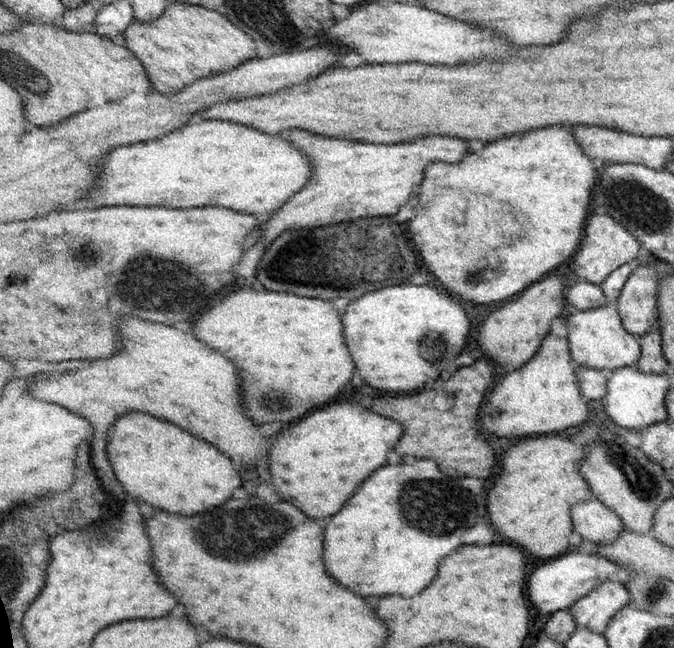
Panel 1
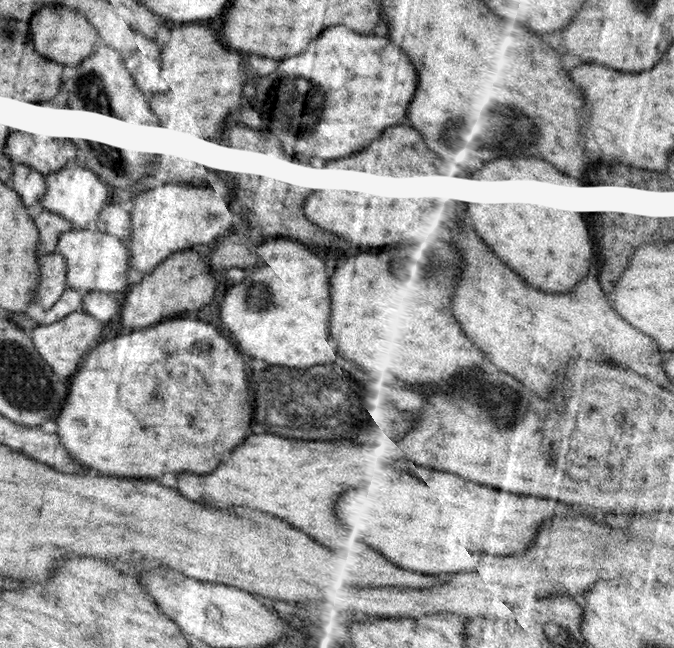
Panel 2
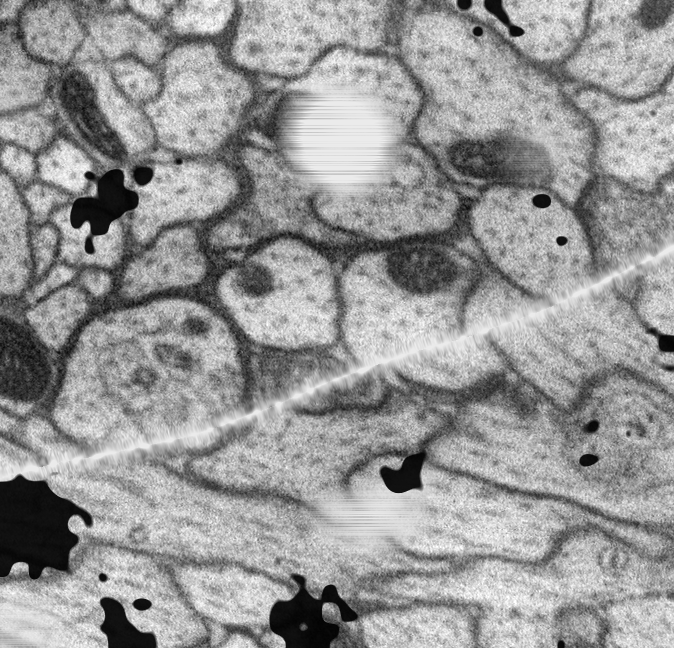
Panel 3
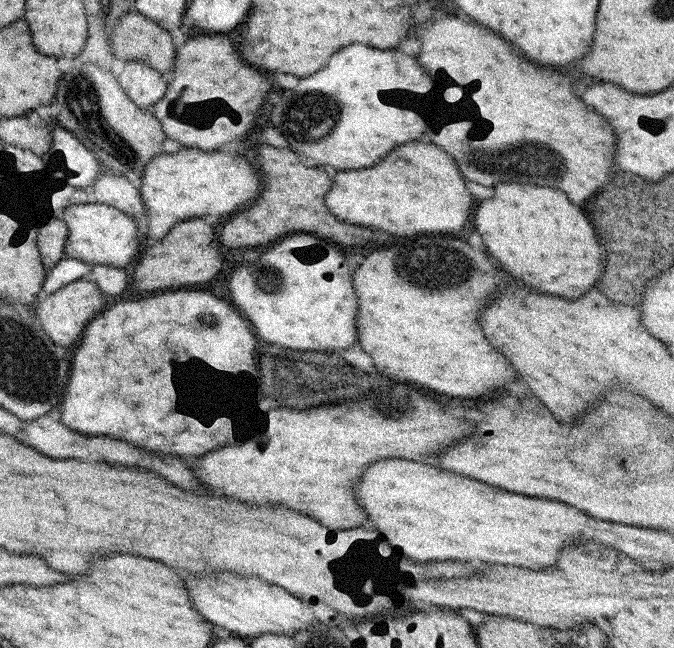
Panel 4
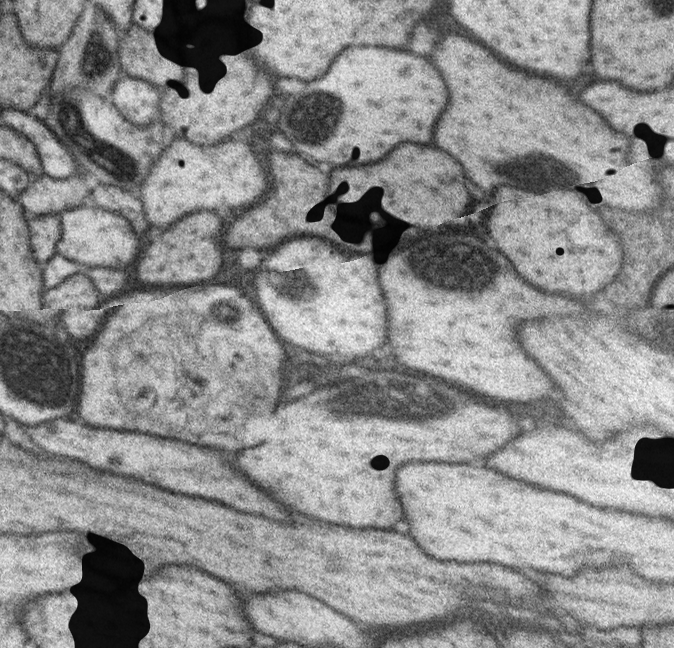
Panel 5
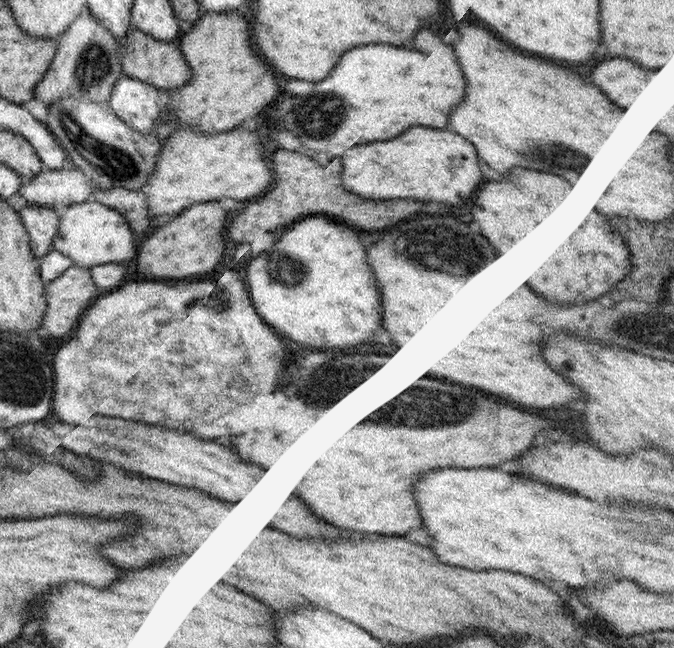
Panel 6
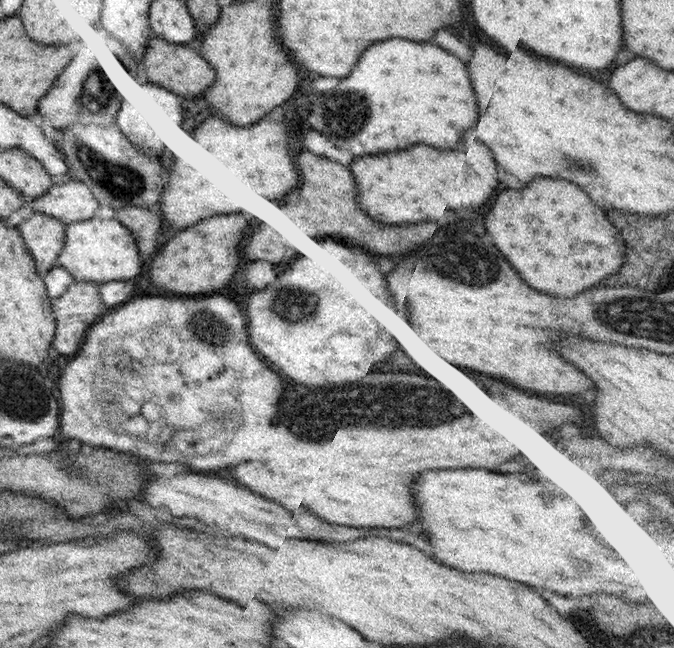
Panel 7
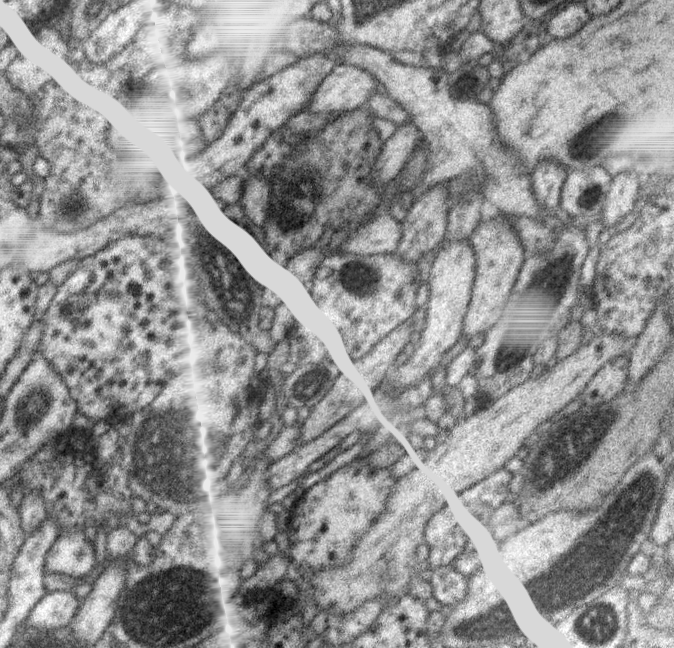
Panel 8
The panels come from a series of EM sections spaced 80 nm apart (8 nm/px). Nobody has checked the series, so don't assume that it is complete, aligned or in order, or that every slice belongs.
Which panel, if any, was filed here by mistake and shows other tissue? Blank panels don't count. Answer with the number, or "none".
8

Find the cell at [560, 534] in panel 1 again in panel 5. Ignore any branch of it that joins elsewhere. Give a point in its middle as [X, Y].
[223, 92]

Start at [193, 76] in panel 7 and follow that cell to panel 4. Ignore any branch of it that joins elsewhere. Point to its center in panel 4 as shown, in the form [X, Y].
[134, 38]

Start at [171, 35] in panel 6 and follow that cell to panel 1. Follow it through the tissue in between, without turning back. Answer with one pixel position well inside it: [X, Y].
[593, 610]

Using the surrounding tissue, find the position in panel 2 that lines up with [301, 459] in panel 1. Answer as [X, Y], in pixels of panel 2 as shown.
[401, 208]

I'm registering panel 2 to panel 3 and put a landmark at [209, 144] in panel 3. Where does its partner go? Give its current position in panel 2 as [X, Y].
[210, 127]

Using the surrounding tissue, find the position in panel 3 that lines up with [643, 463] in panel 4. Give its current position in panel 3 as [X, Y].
[650, 461]

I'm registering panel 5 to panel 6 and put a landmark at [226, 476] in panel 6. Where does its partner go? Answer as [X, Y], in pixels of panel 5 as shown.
[241, 491]

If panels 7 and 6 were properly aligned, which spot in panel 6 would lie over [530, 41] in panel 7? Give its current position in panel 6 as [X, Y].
[515, 41]

